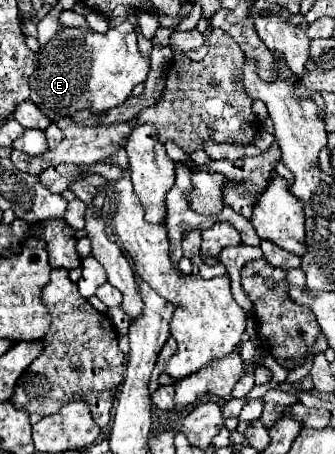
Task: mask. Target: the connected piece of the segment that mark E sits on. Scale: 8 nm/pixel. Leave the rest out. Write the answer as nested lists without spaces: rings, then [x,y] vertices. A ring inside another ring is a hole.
[[[124,21],[106,35],[64,27],[60,35],[52,37],[38,51],[36,71],[30,77],[30,99],[48,119],[72,115],[80,109],[104,113],[124,103],[132,95],[132,89],[146,81],[148,73],[150,59],[138,49],[138,33],[132,23]]]

